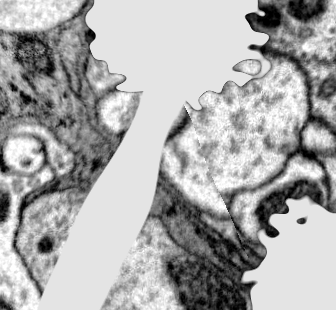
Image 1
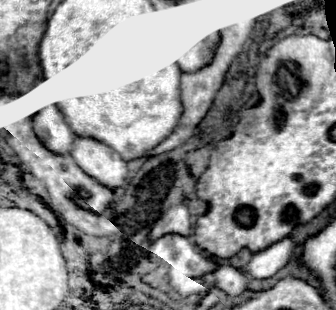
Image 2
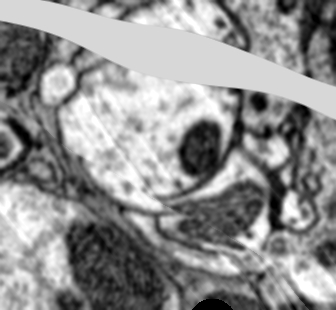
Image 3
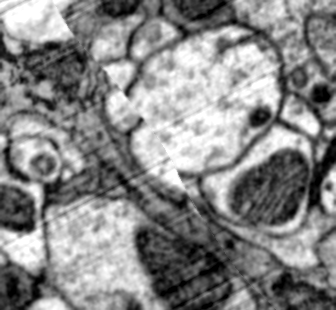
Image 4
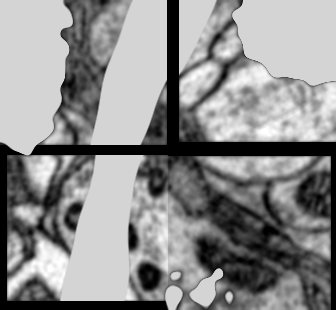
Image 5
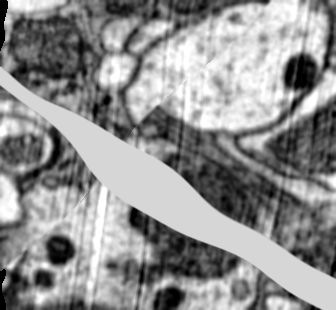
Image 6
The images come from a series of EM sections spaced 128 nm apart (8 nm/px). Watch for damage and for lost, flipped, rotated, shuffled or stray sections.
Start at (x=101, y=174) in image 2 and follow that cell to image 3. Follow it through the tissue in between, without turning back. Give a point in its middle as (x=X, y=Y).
(x=61, y=80)

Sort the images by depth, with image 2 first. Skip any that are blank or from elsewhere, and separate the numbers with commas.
2, 5, 1, 4, 6, 3

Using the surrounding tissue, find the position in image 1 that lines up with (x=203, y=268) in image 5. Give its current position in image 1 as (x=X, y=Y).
(x=188, y=296)

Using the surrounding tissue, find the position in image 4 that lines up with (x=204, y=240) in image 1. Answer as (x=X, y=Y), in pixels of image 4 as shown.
(x=191, y=220)

